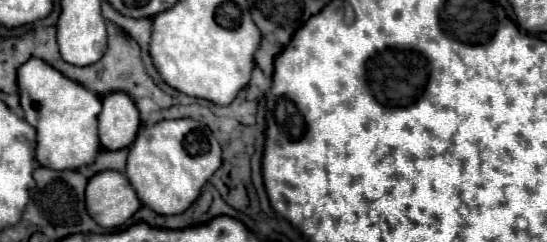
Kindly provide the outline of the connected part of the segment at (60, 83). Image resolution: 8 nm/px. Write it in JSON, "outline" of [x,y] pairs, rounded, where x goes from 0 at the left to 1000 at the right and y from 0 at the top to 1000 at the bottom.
{"outline":[[[55,240],[48,264],[40,264],[33,289],[33,355],[44,488],[69,545],[69,678],[99,702],[143,702],[146,686],[168,678],[183,628],[176,537],[176,496],[186,455],[183,397],[143,339],[124,331],[69,240]]]}

